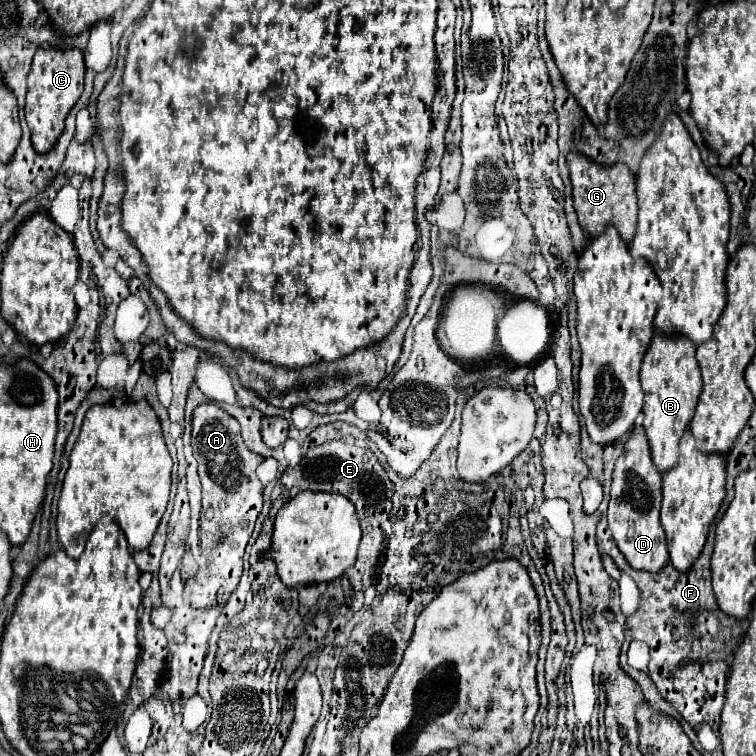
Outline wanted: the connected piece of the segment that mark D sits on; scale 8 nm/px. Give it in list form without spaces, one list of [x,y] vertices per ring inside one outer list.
[[[635,428],[623,454],[619,456],[613,470],[613,486],[609,500],[609,528],[613,532],[617,548],[635,570],[661,572],[669,562],[665,532],[659,522],[661,510],[661,474],[657,472],[643,428]]]

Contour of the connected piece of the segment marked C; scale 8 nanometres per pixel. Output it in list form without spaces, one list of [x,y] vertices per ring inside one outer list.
[[[55,48],[37,50],[37,56],[33,58],[29,72],[29,90],[25,102],[25,120],[31,130],[31,144],[35,152],[47,154],[57,144],[65,128],[65,118],[83,92],[83,78],[85,78],[85,64],[81,50],[77,48],[69,48],[65,52]]]

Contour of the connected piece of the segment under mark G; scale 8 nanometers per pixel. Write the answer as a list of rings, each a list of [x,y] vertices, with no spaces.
[[[571,152],[567,156],[567,166],[573,182],[573,206],[581,228],[595,238],[607,226],[615,226],[619,236],[629,244],[635,238],[637,228],[637,194],[635,194],[635,176],[625,164],[615,164],[613,168],[601,168],[585,156]]]

